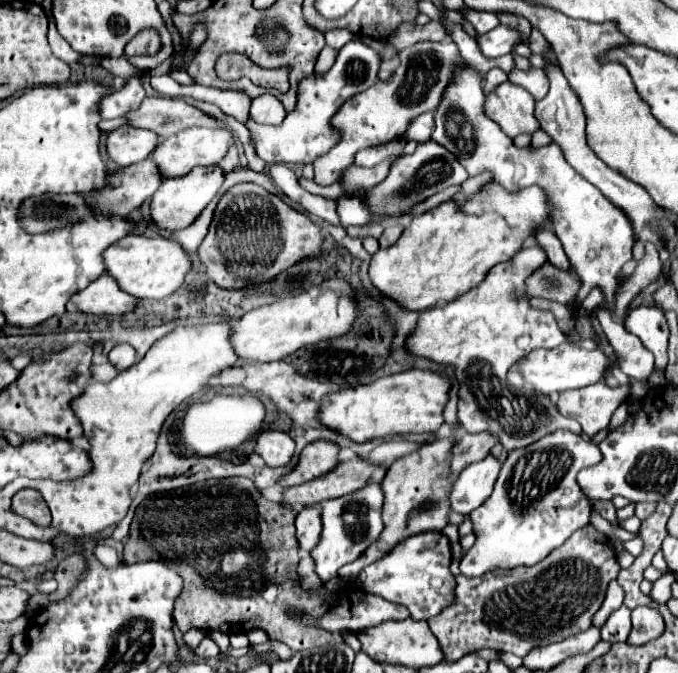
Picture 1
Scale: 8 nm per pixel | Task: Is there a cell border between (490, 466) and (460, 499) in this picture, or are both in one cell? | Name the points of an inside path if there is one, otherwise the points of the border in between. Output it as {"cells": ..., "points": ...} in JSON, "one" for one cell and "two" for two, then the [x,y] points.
{"cells":"one","points":[[461,491]]}

